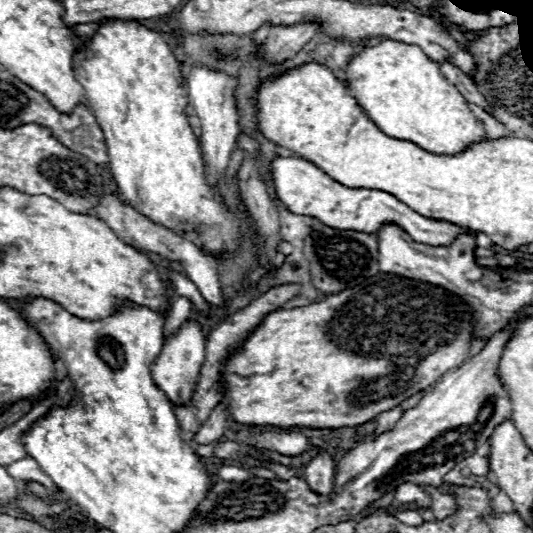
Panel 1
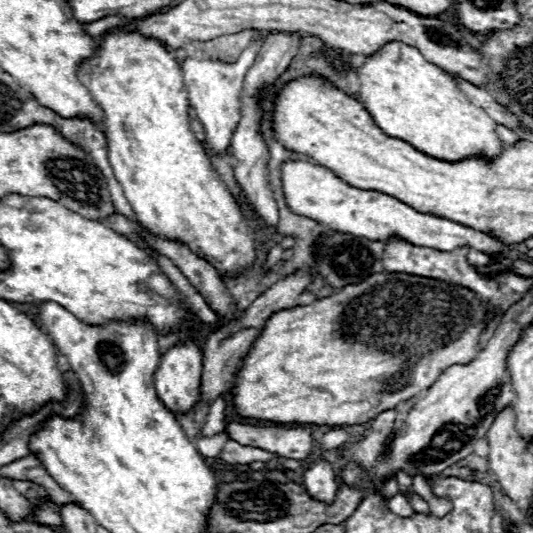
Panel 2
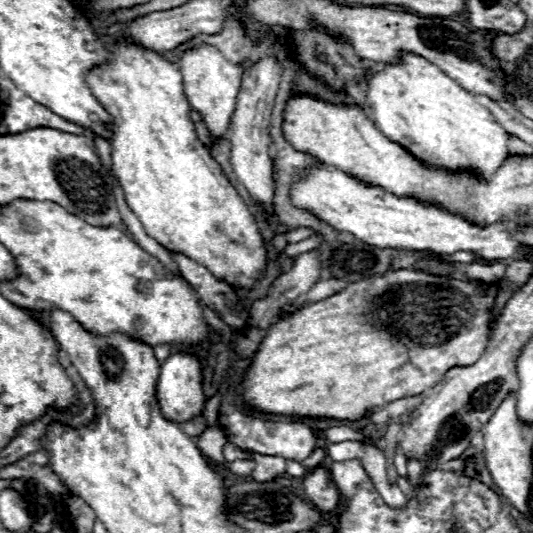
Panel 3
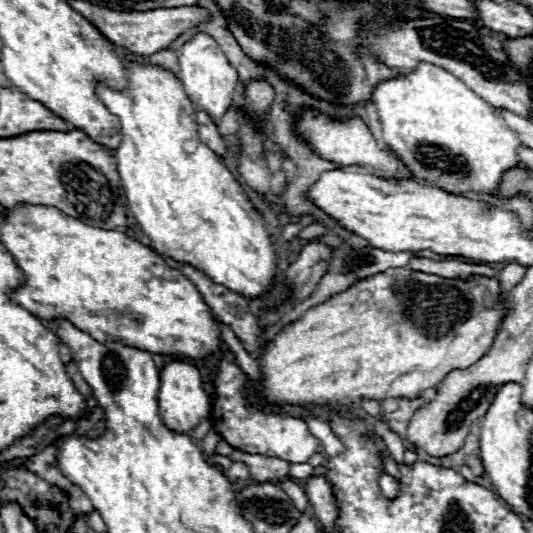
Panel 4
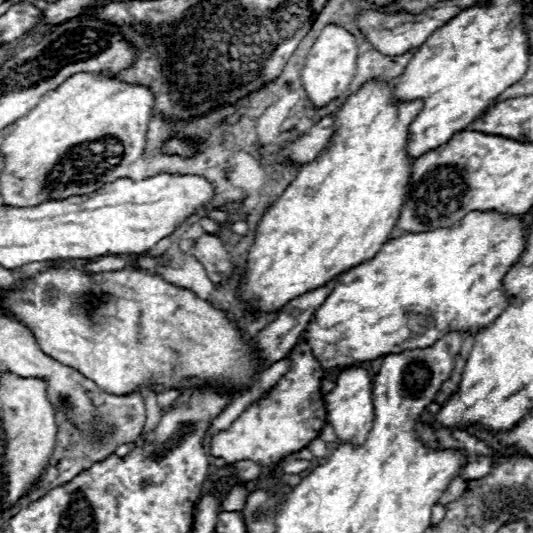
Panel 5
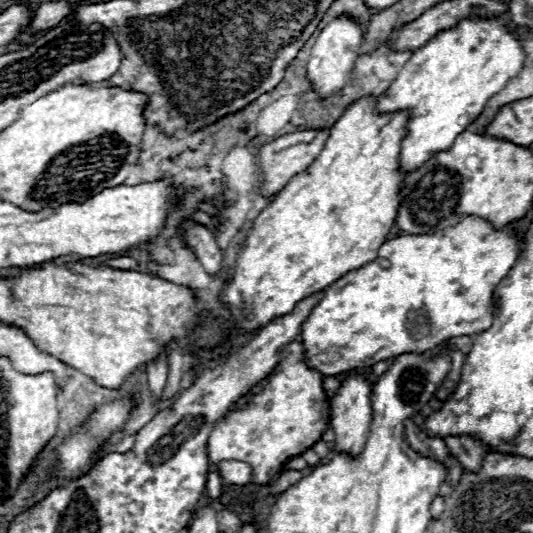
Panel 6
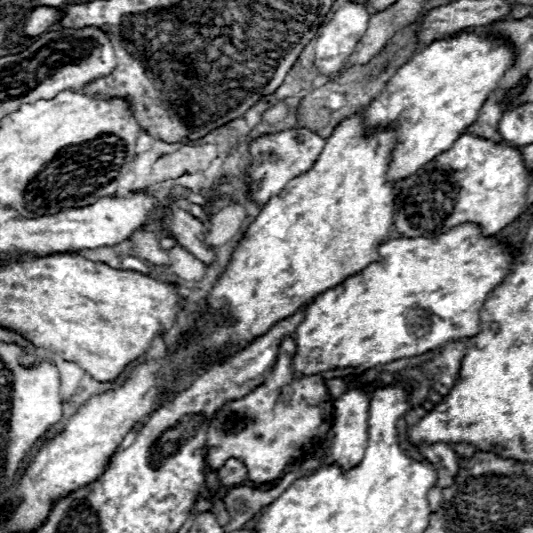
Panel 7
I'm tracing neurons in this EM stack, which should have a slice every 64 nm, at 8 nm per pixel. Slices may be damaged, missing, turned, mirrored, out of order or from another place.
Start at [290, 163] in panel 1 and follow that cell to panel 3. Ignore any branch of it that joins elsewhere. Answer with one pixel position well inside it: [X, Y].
[377, 217]

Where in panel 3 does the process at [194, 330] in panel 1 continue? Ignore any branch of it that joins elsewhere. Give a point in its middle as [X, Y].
[180, 387]

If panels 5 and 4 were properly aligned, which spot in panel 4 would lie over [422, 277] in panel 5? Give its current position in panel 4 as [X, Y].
[110, 277]

